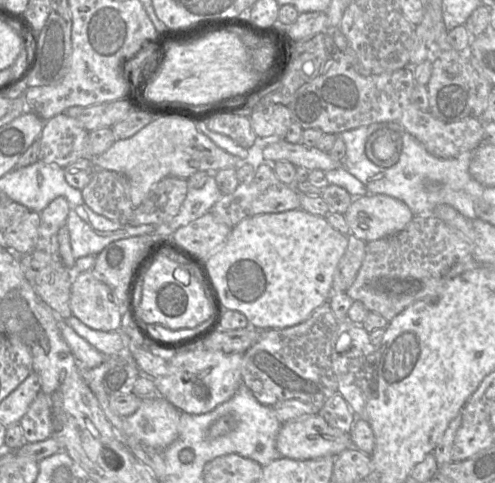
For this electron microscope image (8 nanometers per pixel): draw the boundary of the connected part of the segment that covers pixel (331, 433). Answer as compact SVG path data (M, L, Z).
M320 414L282 423L276 437L276 448L281 456L296 460L339 455L350 447L350 433L330 426Z

